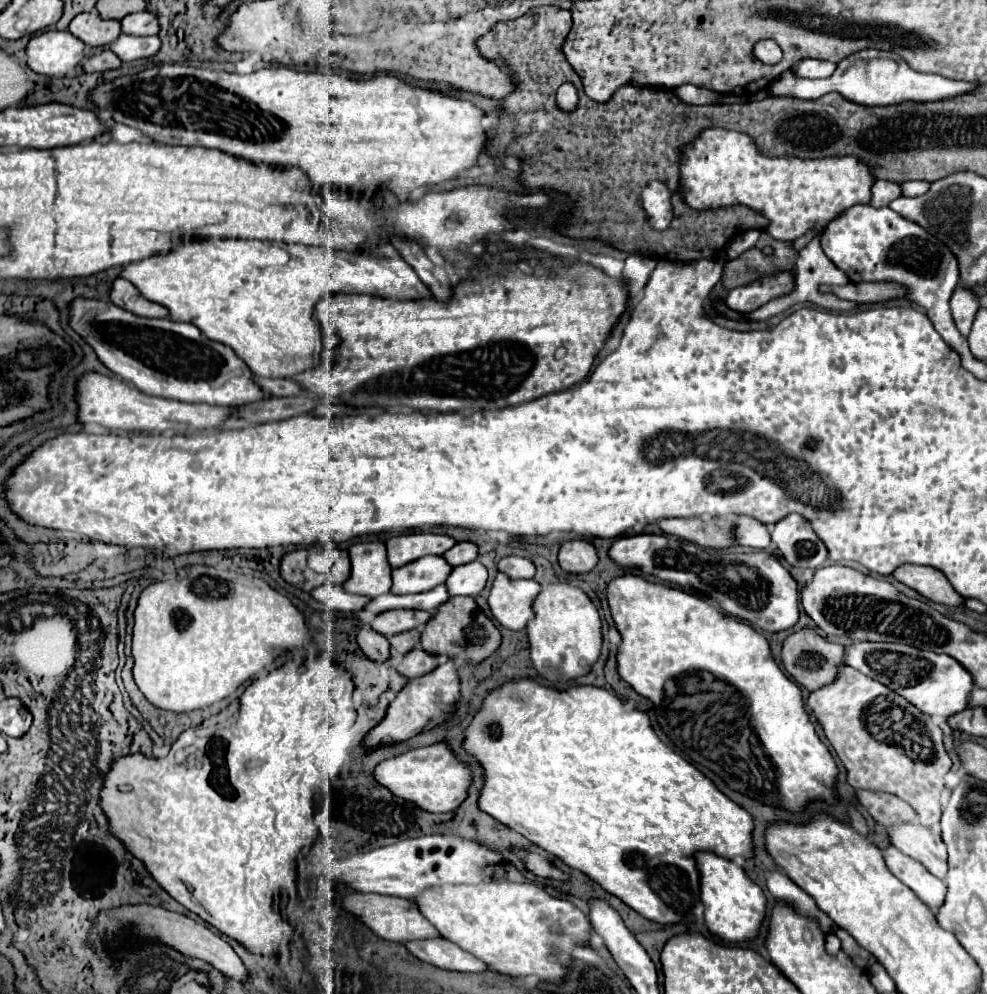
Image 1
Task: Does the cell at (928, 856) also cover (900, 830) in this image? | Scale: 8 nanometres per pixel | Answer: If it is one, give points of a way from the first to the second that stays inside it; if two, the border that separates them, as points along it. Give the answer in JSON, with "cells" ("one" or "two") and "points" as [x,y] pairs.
{"cells":"one","points":[[914,843]]}

